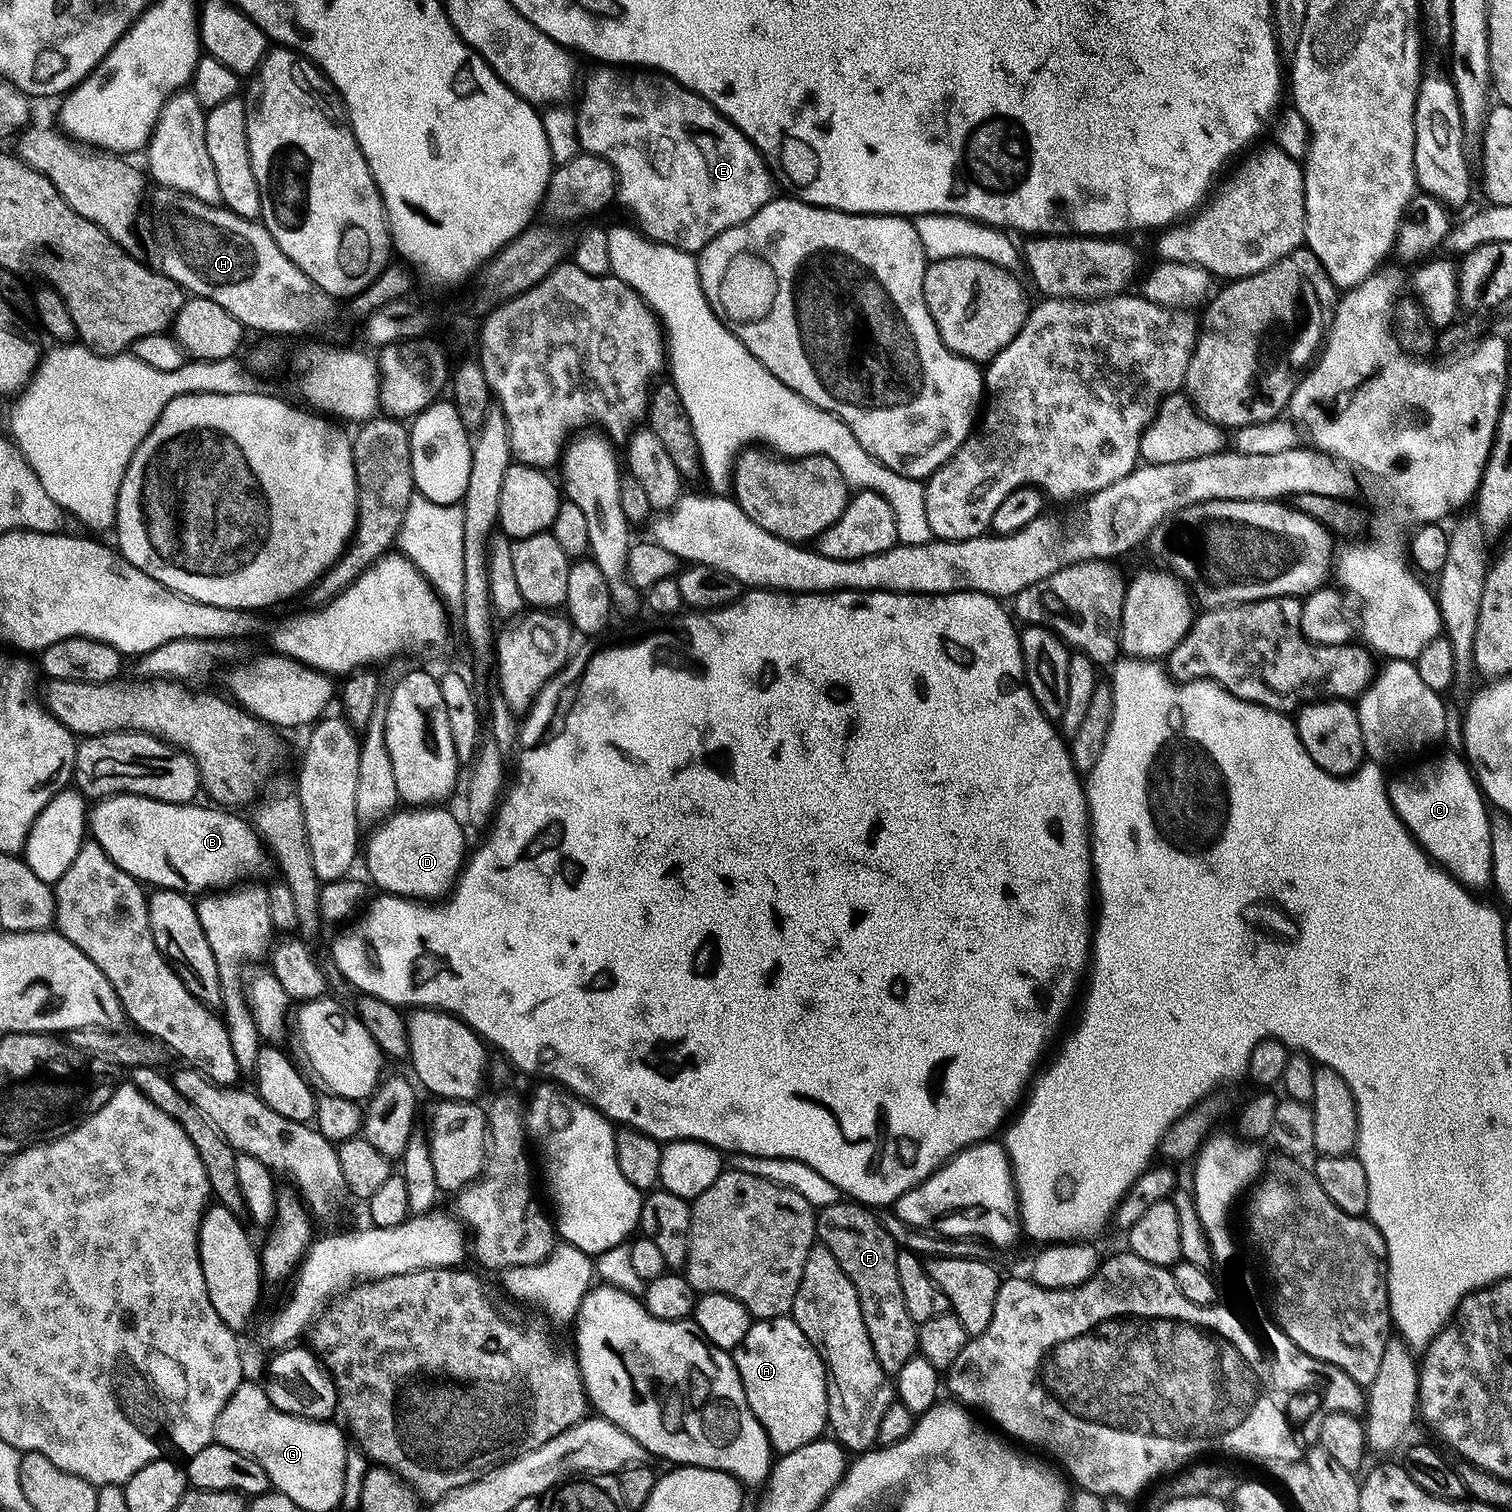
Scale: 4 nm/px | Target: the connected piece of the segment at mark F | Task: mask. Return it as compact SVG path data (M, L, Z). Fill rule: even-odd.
M855 1202L831 1204L817 1211L816 1234L819 1243L838 1258L838 1266L842 1266L858 1294L862 1322L866 1322L866 1334L870 1334L870 1346L874 1346L874 1358L878 1358L884 1373L897 1374L917 1355L918 1326L906 1314L902 1285L898 1283L898 1245L885 1230L881 1217L872 1212L875 1211L871 1207Z

